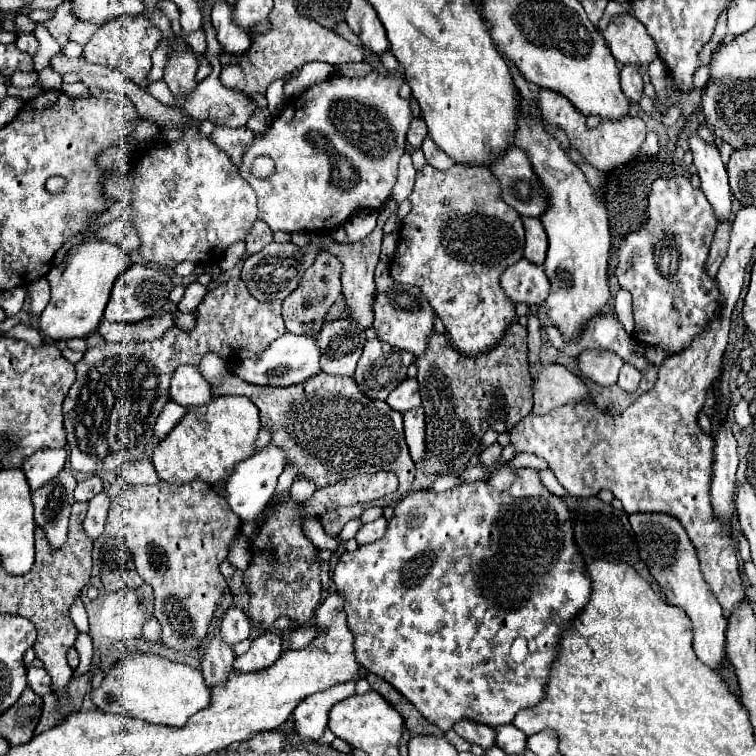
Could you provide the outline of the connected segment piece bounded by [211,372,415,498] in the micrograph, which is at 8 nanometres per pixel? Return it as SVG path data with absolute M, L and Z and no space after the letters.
M319 372L299 386L271 388L253 386L235 374L227 374L217 386L211 386L211 390L215 396L247 396L259 408L261 426L271 432L271 444L285 450L285 466L293 466L297 478L307 478L317 488L323 488L355 474L389 470L399 478L397 498L407 496L411 490L415 462L405 444L403 416L391 410L387 402L359 394L353 378Z

